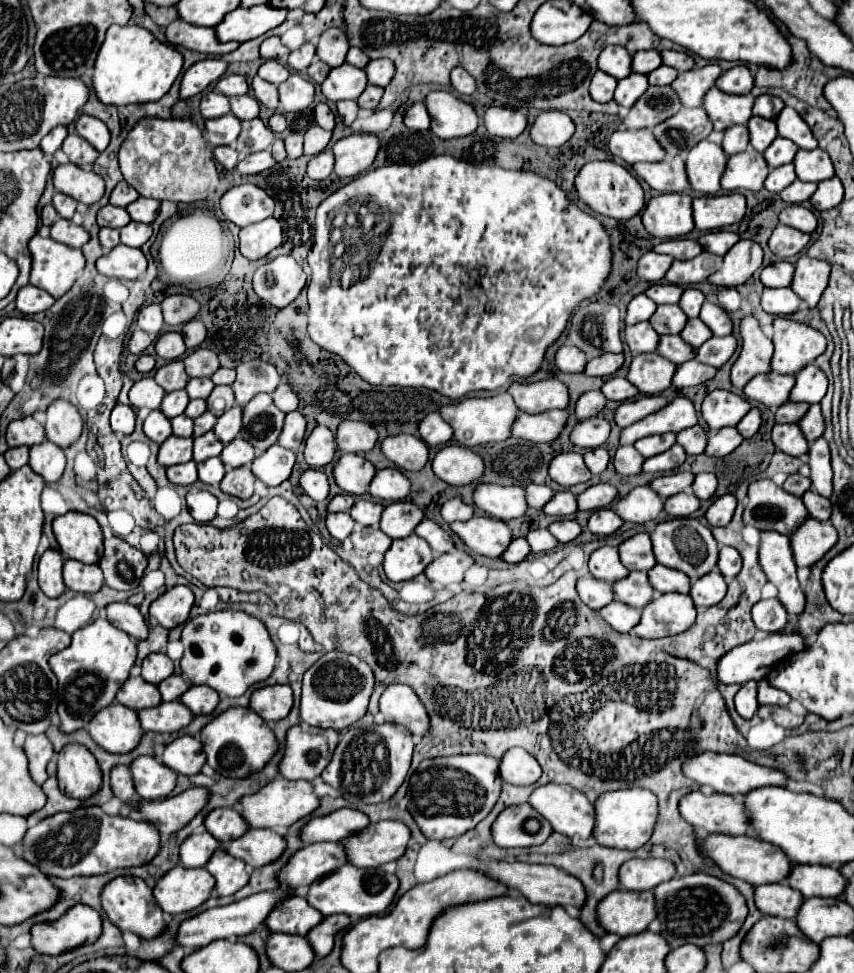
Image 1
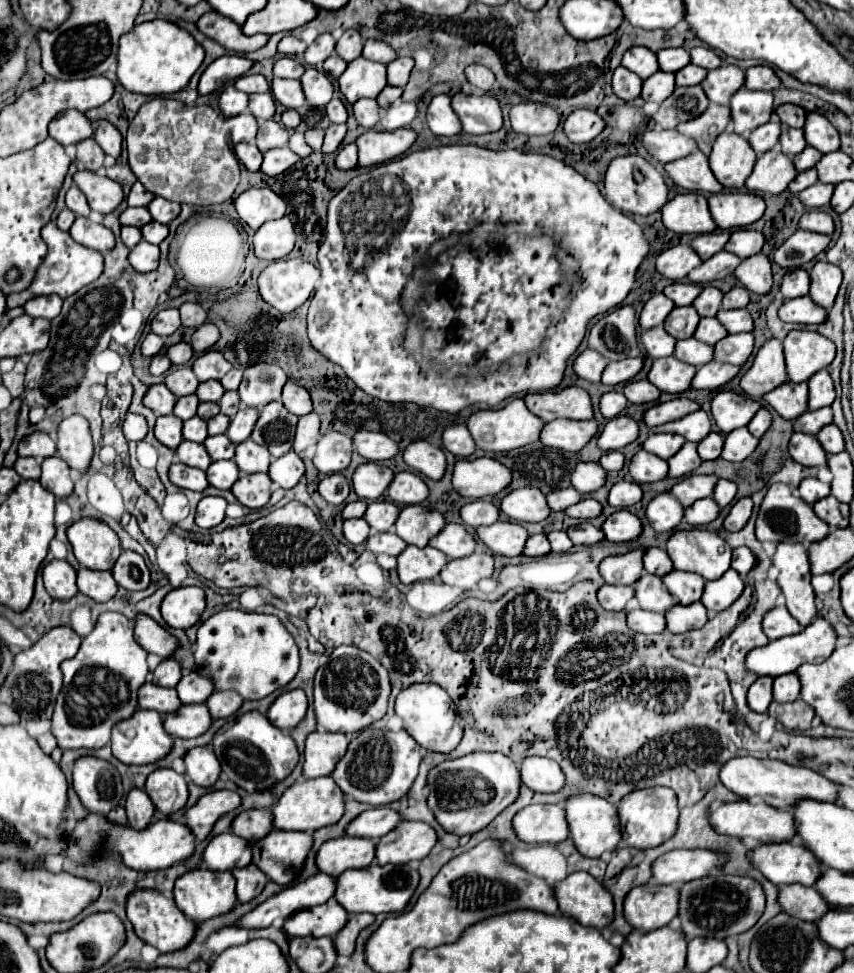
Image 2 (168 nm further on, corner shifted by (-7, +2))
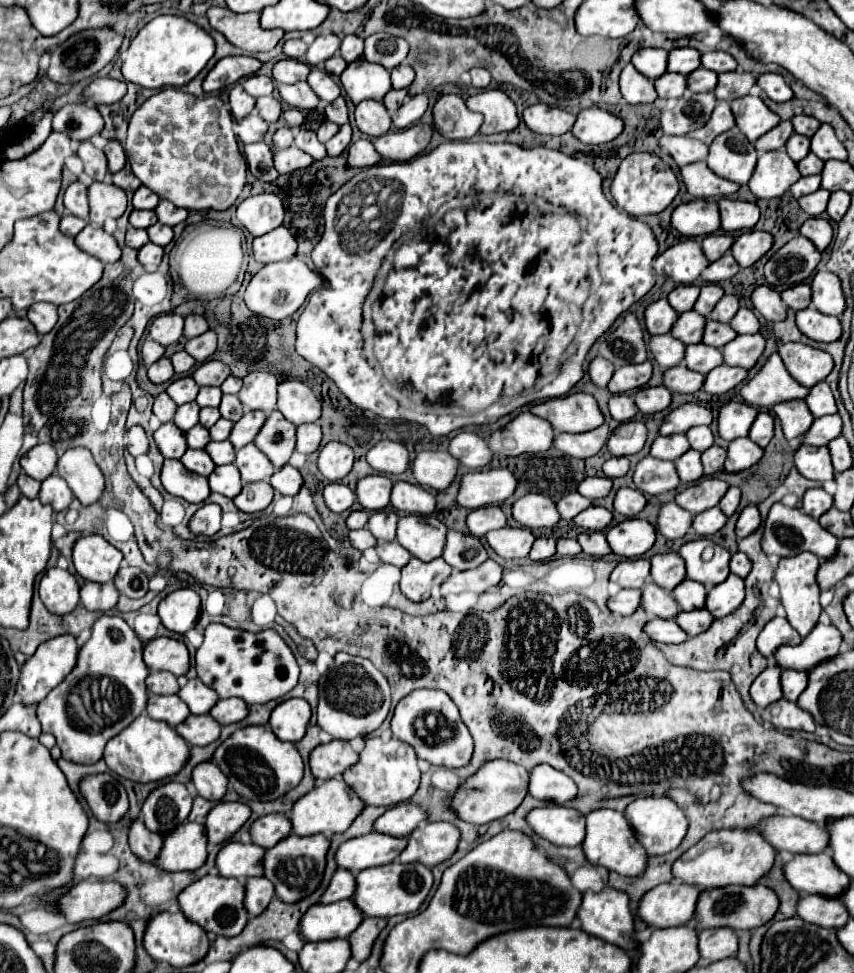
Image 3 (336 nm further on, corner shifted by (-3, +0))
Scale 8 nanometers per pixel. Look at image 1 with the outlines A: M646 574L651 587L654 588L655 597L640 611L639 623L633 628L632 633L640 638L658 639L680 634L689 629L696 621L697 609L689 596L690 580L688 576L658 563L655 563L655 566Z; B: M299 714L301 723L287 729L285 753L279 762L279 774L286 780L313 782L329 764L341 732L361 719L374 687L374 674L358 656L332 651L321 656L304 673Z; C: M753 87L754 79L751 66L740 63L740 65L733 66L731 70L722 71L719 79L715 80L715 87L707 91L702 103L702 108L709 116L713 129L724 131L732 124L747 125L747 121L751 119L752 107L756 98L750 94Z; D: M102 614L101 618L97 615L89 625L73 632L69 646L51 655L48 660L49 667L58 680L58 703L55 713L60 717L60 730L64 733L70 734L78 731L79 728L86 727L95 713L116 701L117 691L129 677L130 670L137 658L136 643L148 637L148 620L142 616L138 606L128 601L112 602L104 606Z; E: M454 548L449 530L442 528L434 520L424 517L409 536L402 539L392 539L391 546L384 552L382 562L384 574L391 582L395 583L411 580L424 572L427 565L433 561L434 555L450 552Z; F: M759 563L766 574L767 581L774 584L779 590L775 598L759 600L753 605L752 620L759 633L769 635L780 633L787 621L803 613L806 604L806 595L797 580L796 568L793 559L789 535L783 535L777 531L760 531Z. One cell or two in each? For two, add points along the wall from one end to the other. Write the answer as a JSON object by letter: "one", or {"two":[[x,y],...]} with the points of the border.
{"A":{"two":[[655,594],[677,592],[688,595]]},"B":{"two":[[301,723],[308,723],[318,727],[330,727],[340,732]]},"C":{"two":[[715,87],[727,93],[749,93]]},"D":{"two":[[102,615],[118,629],[122,629],[137,641]]},"E":{"two":[[415,531],[426,542],[434,554]]},"F":{"two":[[777,597],[778,601],[792,618]]}}

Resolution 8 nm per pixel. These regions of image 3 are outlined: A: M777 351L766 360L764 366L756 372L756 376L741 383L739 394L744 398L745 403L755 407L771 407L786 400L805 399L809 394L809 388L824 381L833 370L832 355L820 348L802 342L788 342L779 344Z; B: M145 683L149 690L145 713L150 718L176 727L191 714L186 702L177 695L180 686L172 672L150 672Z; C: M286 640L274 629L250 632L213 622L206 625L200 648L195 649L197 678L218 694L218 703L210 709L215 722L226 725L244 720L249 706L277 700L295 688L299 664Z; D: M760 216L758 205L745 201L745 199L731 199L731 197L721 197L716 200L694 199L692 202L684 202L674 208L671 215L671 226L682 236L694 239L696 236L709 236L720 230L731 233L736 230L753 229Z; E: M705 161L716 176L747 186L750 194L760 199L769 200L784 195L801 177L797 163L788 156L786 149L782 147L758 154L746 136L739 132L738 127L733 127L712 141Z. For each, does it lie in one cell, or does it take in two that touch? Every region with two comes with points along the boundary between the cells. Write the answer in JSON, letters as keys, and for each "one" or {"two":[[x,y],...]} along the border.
{"A":{"two":[[778,352],[785,369],[808,389]]},"B":{"two":[[149,694],[163,694],[176,694]]},"C":{"two":[[219,698],[237,696],[249,705]]},"D":{"two":[[716,200],[719,215],[721,229]]},"E":{"two":[[758,154],[753,170],[747,185]]}}

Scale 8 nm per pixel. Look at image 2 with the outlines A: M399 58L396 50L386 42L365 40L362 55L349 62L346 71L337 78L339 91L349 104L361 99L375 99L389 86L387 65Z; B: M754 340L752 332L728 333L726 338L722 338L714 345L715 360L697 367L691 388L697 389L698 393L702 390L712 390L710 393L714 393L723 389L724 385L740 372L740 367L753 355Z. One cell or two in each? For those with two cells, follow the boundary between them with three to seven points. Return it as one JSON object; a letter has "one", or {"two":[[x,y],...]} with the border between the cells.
{"A":{"two":[[361,55],[374,61],[386,65]]},"B":{"two":[[715,360],[728,363],[740,366]]}}

